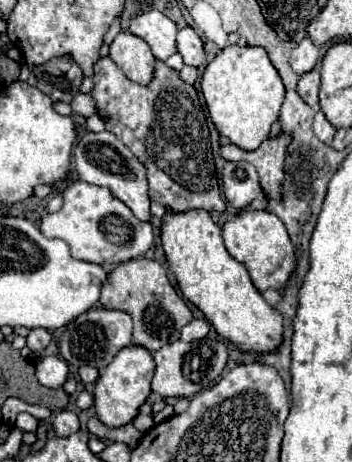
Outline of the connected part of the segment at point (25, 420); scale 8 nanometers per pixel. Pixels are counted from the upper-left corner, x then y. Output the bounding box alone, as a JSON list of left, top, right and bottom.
[16,414,38,432]

